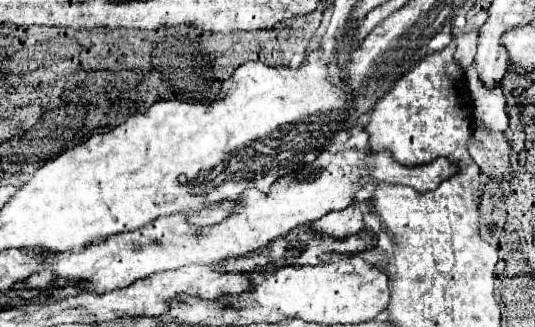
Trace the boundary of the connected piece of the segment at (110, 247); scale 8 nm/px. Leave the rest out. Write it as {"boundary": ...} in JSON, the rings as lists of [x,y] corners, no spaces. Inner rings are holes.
{"boundary":[[[364,146],[362,150],[358,148],[348,148],[336,154],[324,152],[320,158],[316,158],[312,164],[304,164],[298,170],[294,170],[292,174],[276,180],[270,188],[270,194],[262,194],[258,190],[246,190],[242,196],[240,204],[234,202],[226,202],[226,208],[232,210],[234,214],[224,220],[222,224],[214,224],[214,226],[194,226],[190,222],[186,222],[184,214],[174,214],[174,216],[160,216],[154,222],[132,230],[132,232],[122,232],[118,236],[108,238],[102,244],[92,244],[88,246],[84,252],[80,254],[70,254],[70,256],[60,256],[58,260],[52,260],[46,270],[30,276],[30,280],[26,280],[26,284],[30,284],[32,288],[48,288],[50,296],[48,300],[60,300],[66,296],[74,296],[74,292],[112,292],[118,288],[126,288],[130,282],[142,280],[154,272],[162,272],[162,270],[178,270],[182,266],[190,266],[190,264],[212,264],[218,262],[222,258],[228,258],[230,254],[248,254],[254,250],[264,248],[268,242],[286,236],[286,232],[290,232],[292,228],[296,228],[298,224],[304,222],[312,222],[318,220],[330,212],[342,210],[346,206],[350,206],[354,200],[359,199],[369,201],[374,192],[374,186],[378,184],[402,184],[402,186],[410,186],[416,192],[430,192],[436,190],[440,182],[444,182],[446,178],[452,178],[458,174],[458,166],[454,162],[450,162],[448,158],[436,158],[428,164],[420,164],[420,166],[404,166],[400,162],[396,162],[392,158],[392,154],[388,150],[382,152],[372,152],[370,146]],[[54,272],[66,280],[80,280],[80,284],[68,284],[64,288],[54,288],[52,286],[52,278]]]}

